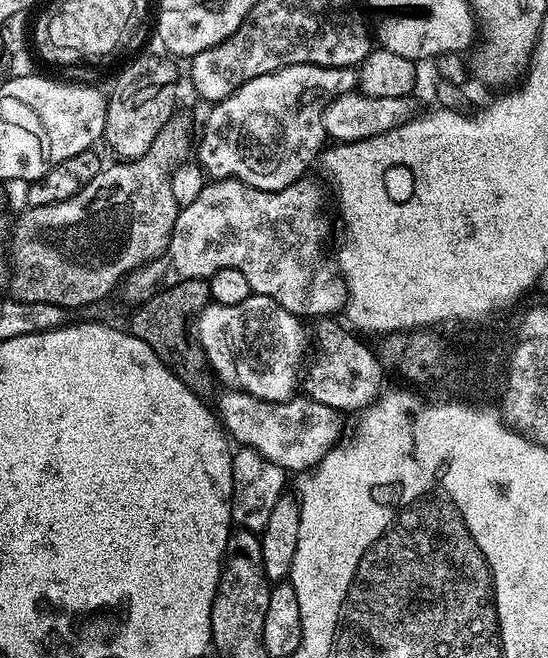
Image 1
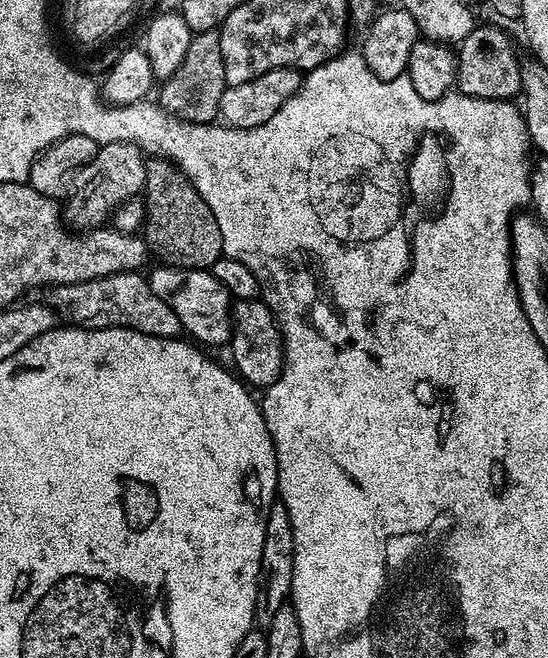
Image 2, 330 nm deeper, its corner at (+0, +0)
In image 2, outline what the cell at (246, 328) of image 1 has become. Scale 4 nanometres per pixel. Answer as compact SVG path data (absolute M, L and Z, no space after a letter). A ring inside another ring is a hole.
M171 266L159 267L154 269L152 273L147 273L148 288L154 294L158 294L158 298L162 298L162 302L166 302L166 306L170 306L170 310L174 310L181 329L185 333L189 332L187 335L201 345L227 345L232 339L234 327L232 323L234 300L224 289L222 282L218 282L218 278L214 278L211 271L208 270L173 268Z

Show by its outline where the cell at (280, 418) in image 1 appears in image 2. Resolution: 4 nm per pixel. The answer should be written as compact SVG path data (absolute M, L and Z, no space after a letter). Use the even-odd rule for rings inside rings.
M139 271L114 273L81 284L62 284L51 292L51 307L68 319L65 321L81 328L129 328L162 338L176 338L182 332L174 310L150 291L147 279Z

